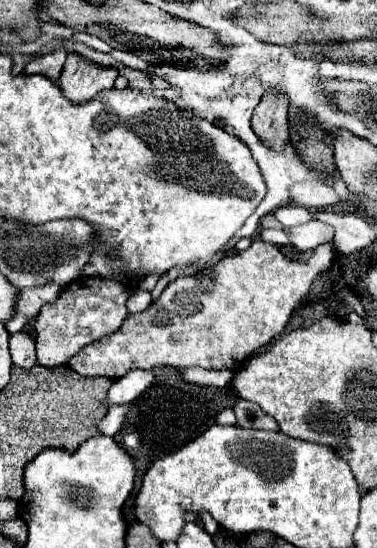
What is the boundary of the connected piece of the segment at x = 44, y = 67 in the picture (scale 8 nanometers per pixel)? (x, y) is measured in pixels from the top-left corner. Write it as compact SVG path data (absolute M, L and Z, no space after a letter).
M54 51L46 57L40 57L40 59L34 59L32 63L28 63L24 67L24 73L26 75L44 75L52 83L56 83L60 77L64 61L66 61L66 51Z

